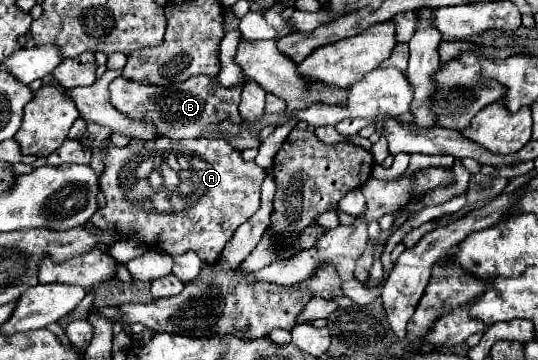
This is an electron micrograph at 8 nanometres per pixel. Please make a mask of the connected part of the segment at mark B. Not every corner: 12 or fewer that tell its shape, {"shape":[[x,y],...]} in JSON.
{"shape":[[123,77],[111,103],[149,119],[159,135],[199,137],[209,123],[231,119],[243,85],[217,87],[193,77],[167,87]]}

